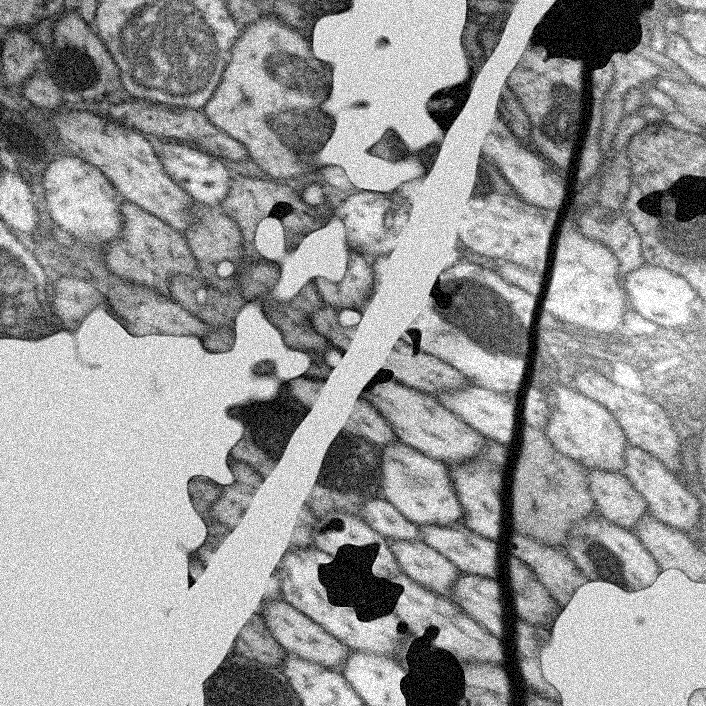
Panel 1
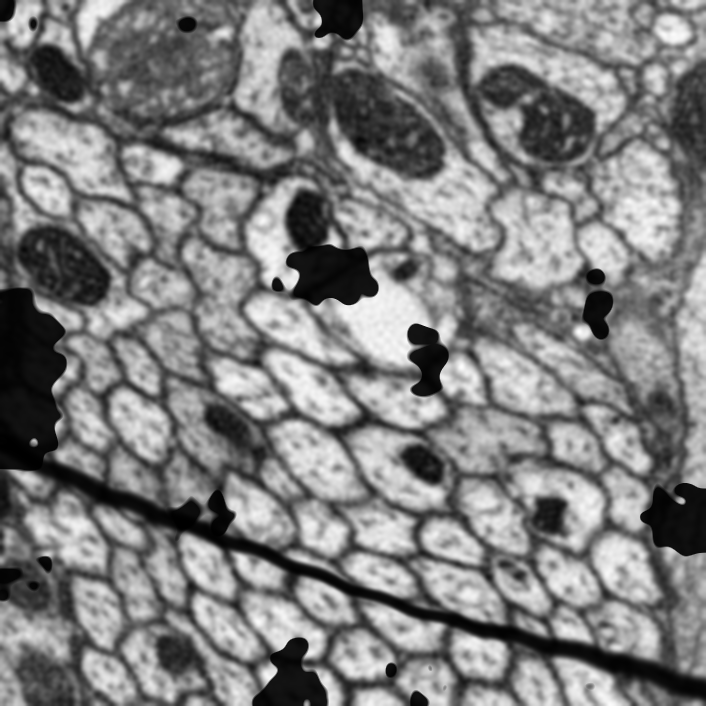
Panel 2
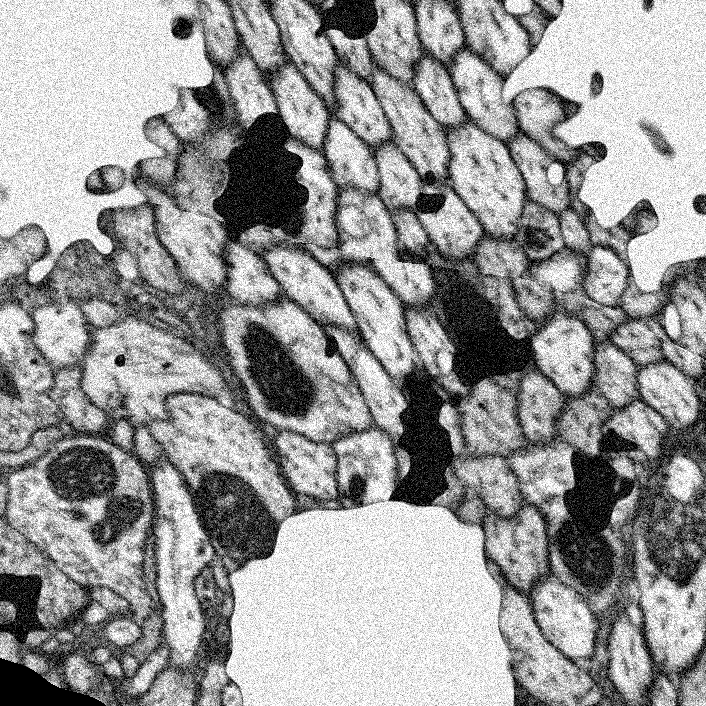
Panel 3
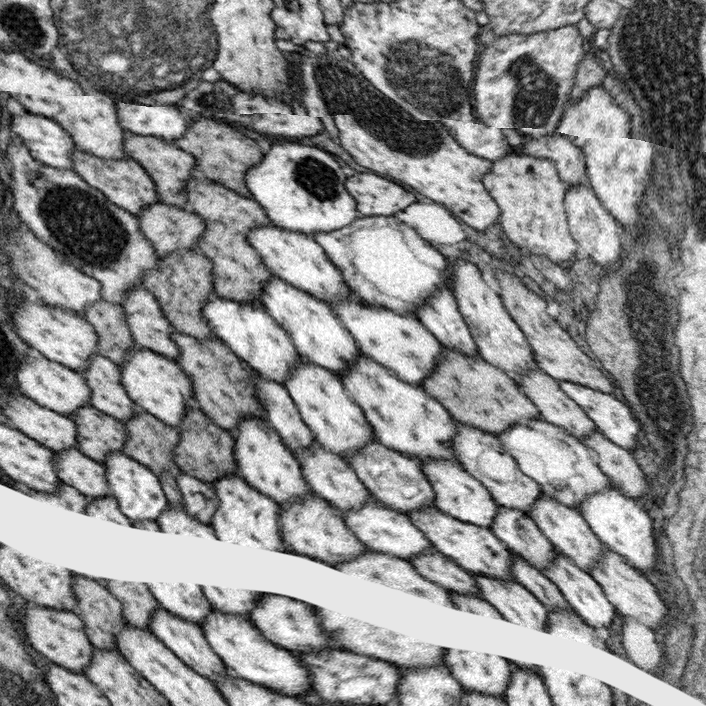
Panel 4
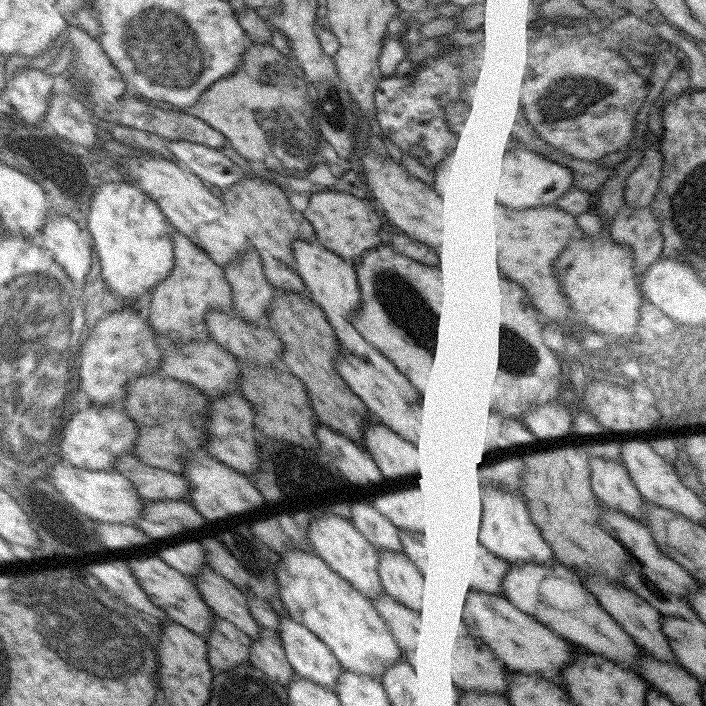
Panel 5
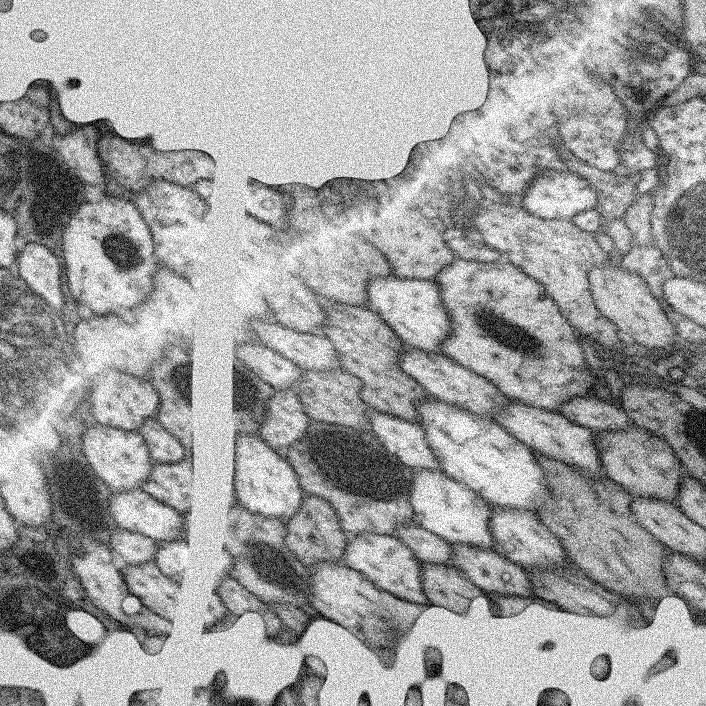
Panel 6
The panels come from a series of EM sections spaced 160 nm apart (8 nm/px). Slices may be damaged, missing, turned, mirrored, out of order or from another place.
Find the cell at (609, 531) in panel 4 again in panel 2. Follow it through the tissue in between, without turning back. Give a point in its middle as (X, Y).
(626, 569)

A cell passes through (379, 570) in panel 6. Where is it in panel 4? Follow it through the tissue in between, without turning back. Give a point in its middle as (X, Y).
(260, 456)

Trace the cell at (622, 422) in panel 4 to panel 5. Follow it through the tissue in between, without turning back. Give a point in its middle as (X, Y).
(655, 479)

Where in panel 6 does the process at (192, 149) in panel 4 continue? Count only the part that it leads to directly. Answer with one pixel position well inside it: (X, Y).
(333, 263)

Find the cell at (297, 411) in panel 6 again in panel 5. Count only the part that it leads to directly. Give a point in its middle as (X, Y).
(232, 438)

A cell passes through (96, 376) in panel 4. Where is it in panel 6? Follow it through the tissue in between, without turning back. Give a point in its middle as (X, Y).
(162, 446)

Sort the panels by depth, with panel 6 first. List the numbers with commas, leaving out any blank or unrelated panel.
6, 5, 1, 3, 2, 4

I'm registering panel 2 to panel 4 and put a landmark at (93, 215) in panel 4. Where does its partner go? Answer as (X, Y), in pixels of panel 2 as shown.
(58, 245)

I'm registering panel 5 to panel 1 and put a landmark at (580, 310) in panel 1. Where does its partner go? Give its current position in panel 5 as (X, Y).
(581, 295)

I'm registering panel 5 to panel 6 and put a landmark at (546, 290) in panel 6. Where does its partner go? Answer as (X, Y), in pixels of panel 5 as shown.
(532, 298)

